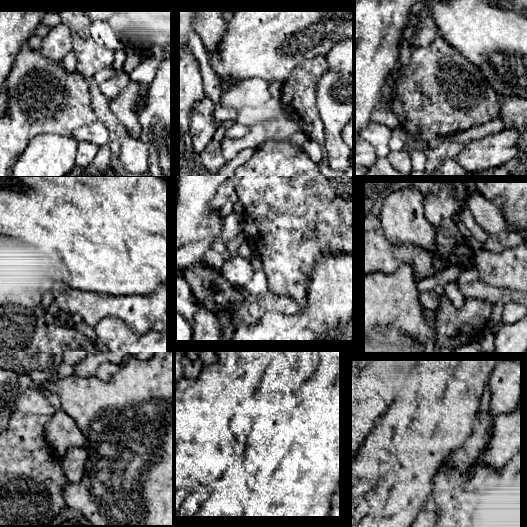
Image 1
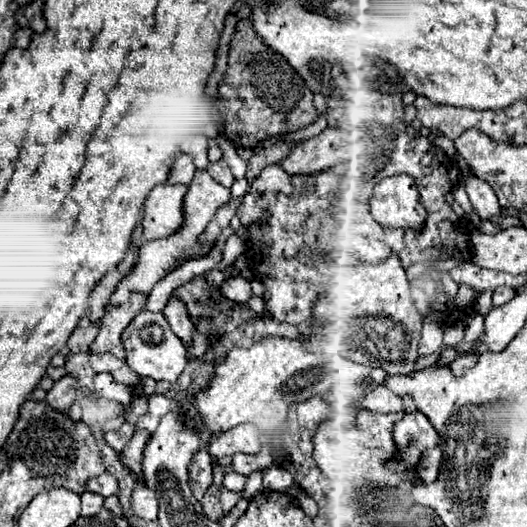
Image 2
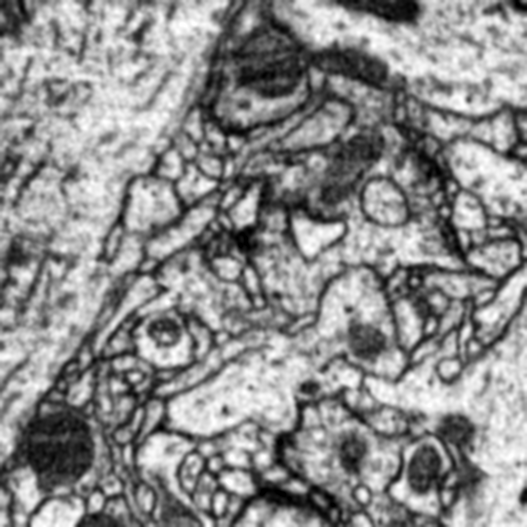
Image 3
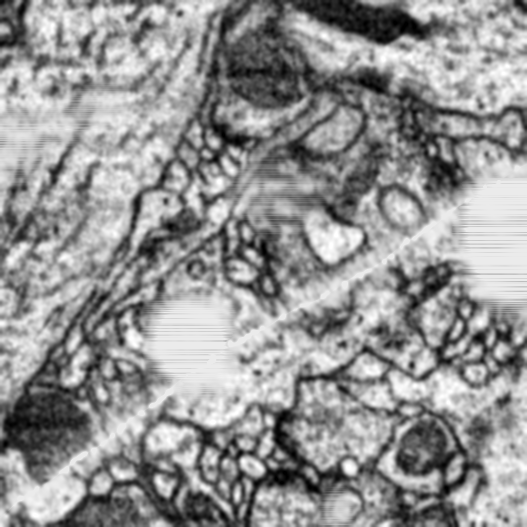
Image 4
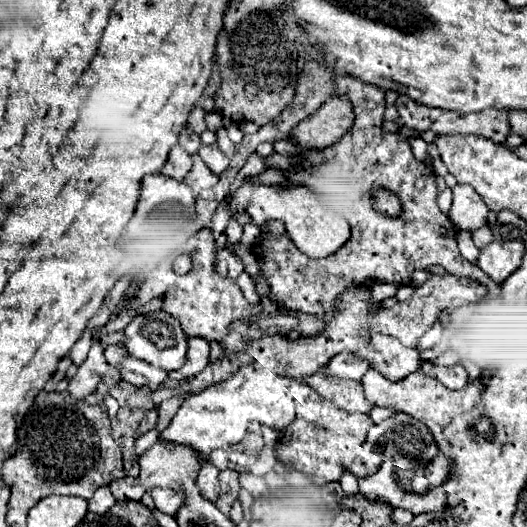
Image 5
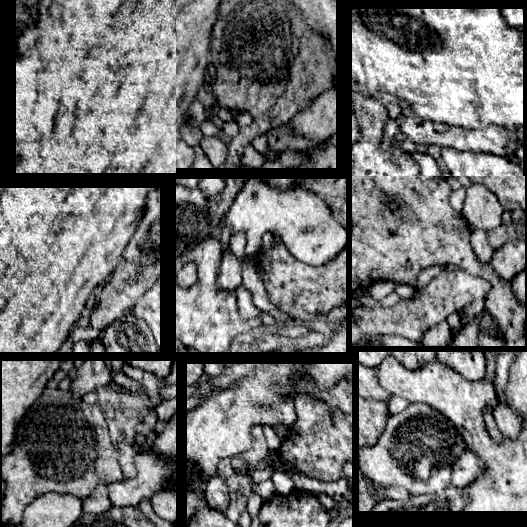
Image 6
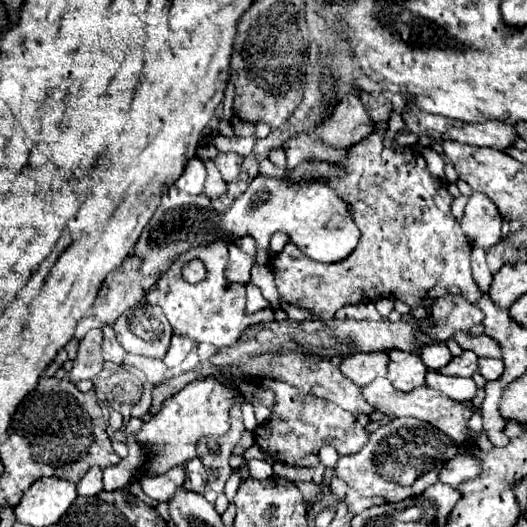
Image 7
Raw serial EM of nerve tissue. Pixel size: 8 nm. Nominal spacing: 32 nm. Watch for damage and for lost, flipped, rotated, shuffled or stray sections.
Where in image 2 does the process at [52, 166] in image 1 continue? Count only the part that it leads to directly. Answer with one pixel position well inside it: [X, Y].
[50, 514]

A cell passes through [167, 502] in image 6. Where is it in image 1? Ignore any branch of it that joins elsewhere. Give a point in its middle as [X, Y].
[135, 156]

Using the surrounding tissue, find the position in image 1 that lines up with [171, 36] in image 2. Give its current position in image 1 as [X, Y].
[333, 370]

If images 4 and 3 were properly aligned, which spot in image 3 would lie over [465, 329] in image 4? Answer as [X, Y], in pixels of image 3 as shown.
[439, 326]

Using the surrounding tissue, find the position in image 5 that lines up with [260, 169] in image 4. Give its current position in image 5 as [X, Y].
[246, 165]

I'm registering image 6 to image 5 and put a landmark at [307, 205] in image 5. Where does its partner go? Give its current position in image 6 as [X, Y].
[304, 212]

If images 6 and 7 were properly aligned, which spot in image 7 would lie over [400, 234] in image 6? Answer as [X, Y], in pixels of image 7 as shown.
[405, 246]

